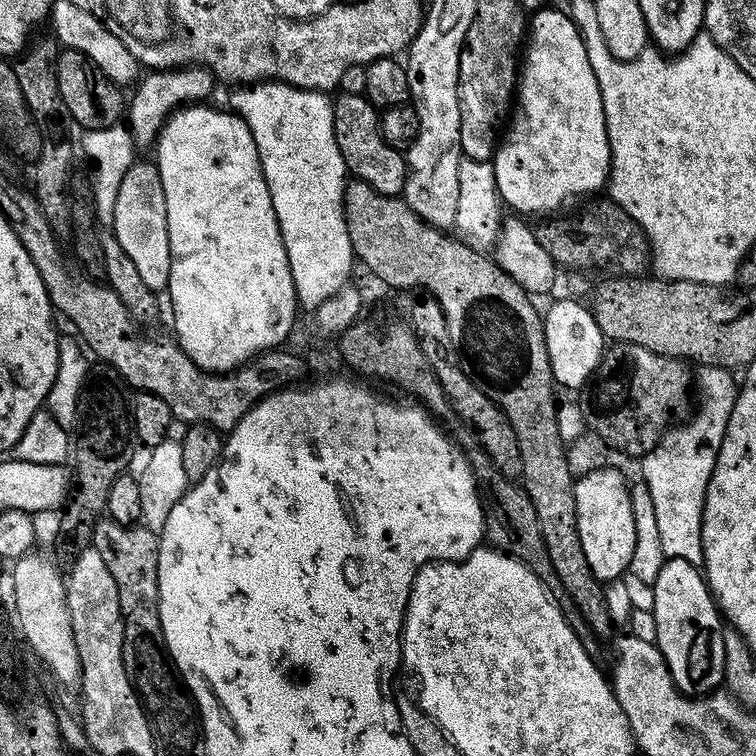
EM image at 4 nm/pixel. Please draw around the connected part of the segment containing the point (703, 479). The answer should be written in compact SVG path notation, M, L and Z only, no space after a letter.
M712 364L709 368L699 369L698 396L700 392L700 413L685 424L677 423L669 427L649 452L643 453L644 478L648 482L647 497L651 500L662 538L662 546L668 554L694 554L700 552L700 531L702 530L702 510L706 502L706 486L710 474L714 474L714 462L726 434L726 422L730 422L730 410L734 410L738 380L724 368Z

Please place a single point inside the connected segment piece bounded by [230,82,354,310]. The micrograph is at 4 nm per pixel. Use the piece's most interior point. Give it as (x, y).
(295, 130)

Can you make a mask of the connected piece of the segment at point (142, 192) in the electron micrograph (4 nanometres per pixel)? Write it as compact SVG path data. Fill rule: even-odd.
M137 159L130 166L130 170L126 170L126 178L122 178L122 186L118 186L118 202L114 202L110 228L116 233L118 242L130 262L138 266L142 282L146 282L146 286L153 290L167 289L172 255L166 218L166 194L160 169L151 159Z

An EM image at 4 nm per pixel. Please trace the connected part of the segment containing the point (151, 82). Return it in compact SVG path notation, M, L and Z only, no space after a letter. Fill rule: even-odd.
M168 66L163 70L165 72L152 72L148 77L145 75L135 85L136 93L133 96L131 93L126 104L126 120L129 120L127 123L132 134L132 143L137 149L151 149L159 140L160 132L173 112L197 102L207 101L207 96L212 92L214 73L209 67Z

